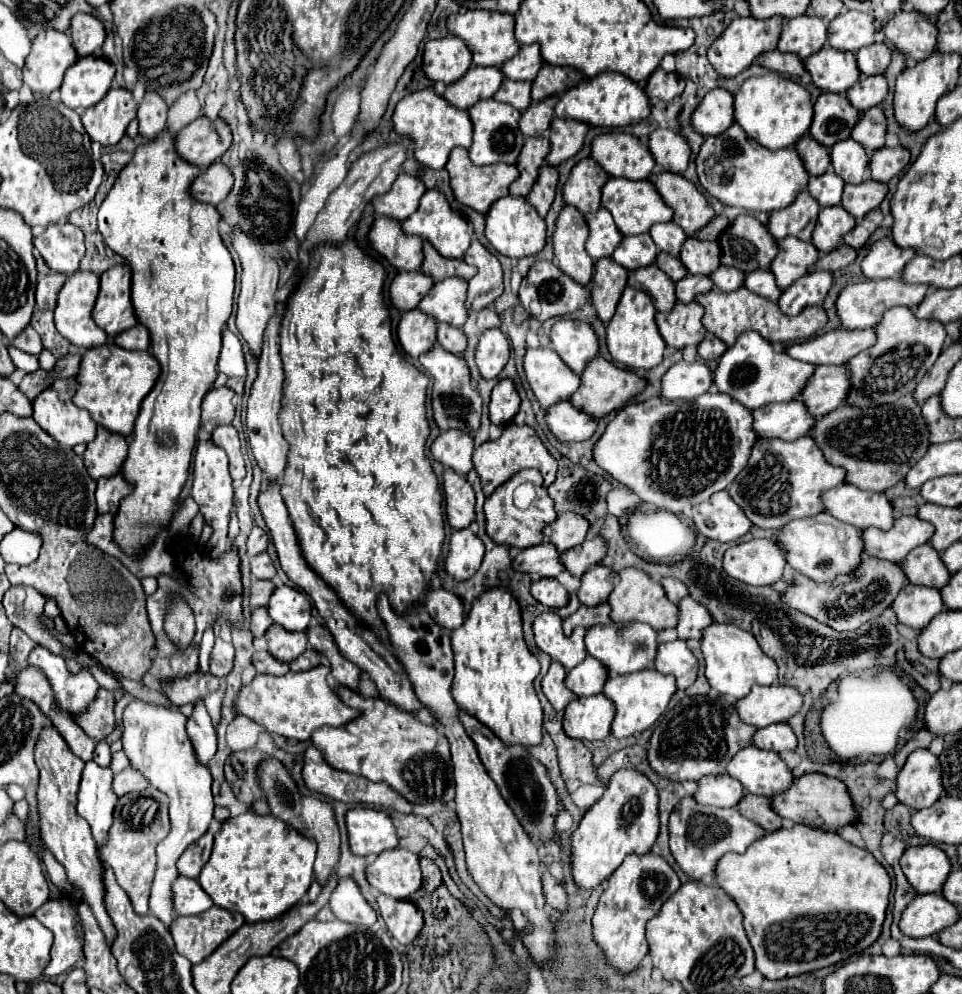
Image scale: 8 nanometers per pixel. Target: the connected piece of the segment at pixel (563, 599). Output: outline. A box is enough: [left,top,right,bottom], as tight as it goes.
[532,578,568,608]

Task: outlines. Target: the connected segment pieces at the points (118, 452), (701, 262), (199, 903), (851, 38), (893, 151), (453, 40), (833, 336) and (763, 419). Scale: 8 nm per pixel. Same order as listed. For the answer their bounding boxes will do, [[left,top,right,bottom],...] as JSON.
[[84,426,128,480],[680,238,720,274],[172,876,214,916],[828,10,876,52],[870,148,910,182],[422,36,472,84],[786,328,876,364],[752,400,816,440]]

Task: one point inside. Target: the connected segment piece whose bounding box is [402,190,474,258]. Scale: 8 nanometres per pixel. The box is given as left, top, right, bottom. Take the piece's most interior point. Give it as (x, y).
(435, 221)

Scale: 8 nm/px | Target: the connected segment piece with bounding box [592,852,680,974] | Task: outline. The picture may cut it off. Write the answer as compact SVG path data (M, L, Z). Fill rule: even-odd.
M652 852L646 856L630 854L620 864L620 868L608 878L606 890L600 896L598 908L594 912L594 940L602 946L606 960L626 972L632 972L640 966L640 960L648 952L646 940L646 922L660 910L660 904L666 902L680 886L680 880L672 866Z

